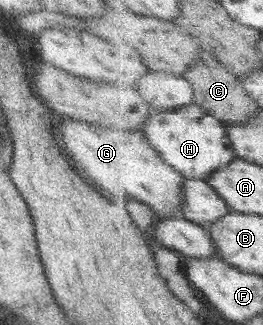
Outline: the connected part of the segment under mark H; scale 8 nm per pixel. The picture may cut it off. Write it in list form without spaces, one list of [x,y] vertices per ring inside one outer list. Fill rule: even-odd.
[[[196,103],[181,105],[171,112],[153,113],[142,127],[142,131],[163,161],[185,178],[206,181],[213,171],[229,165],[232,159],[237,158],[225,123],[213,114],[208,114]]]

